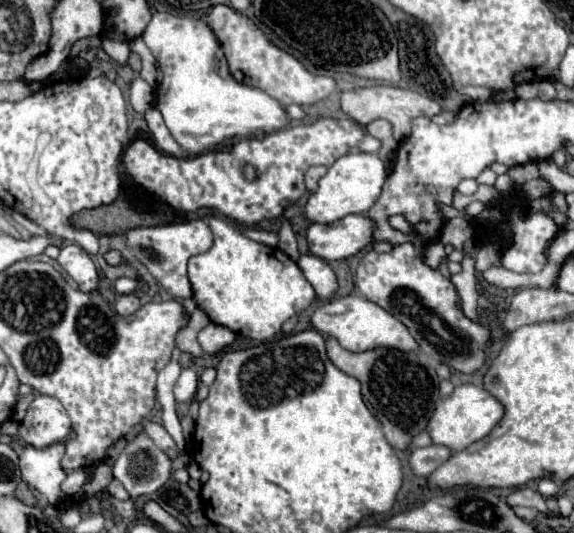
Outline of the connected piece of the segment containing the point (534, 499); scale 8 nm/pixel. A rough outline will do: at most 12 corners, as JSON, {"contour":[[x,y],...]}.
{"contour":[[530,488],[508,496],[508,504],[548,512],[544,496]]}

